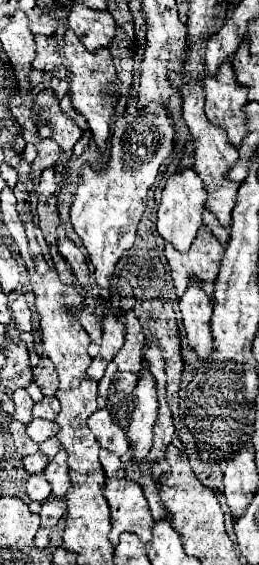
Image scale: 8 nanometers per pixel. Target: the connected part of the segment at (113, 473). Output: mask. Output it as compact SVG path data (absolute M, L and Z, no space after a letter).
M101 449L101 465L103 465L107 477L125 477L125 467L123 467L121 459L105 449Z

